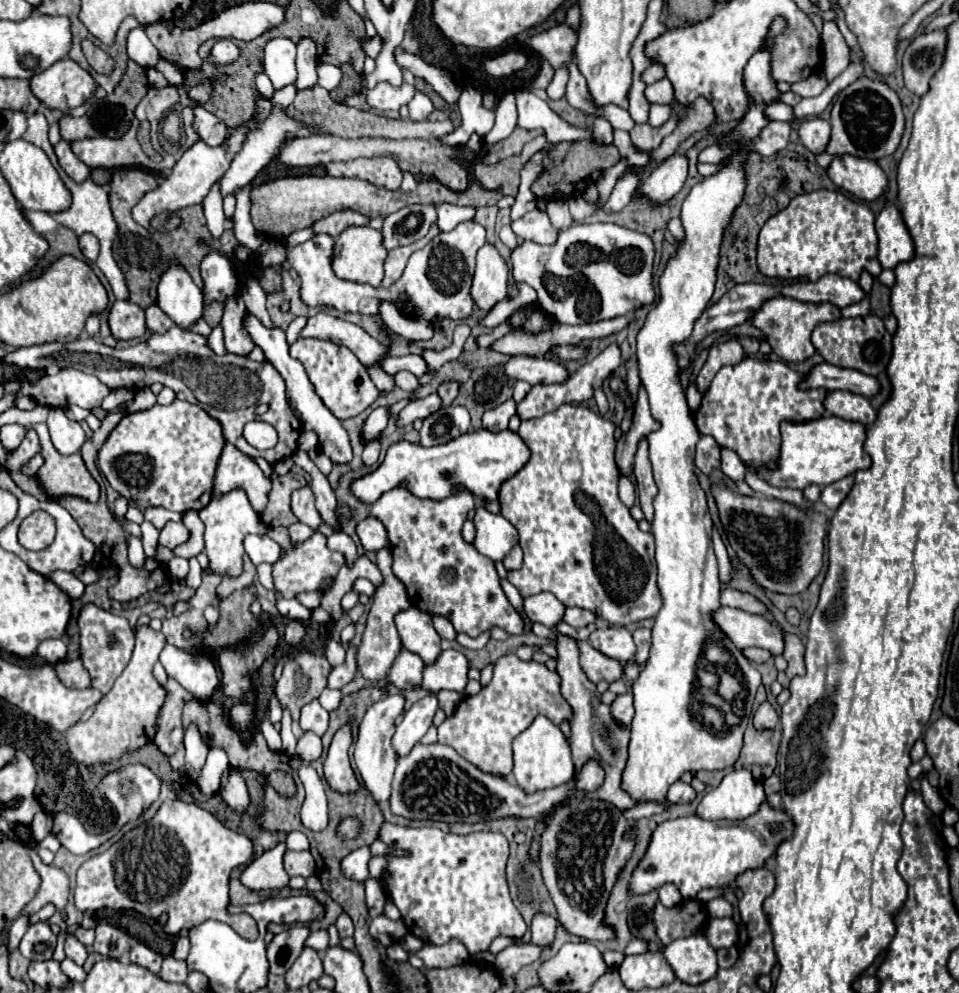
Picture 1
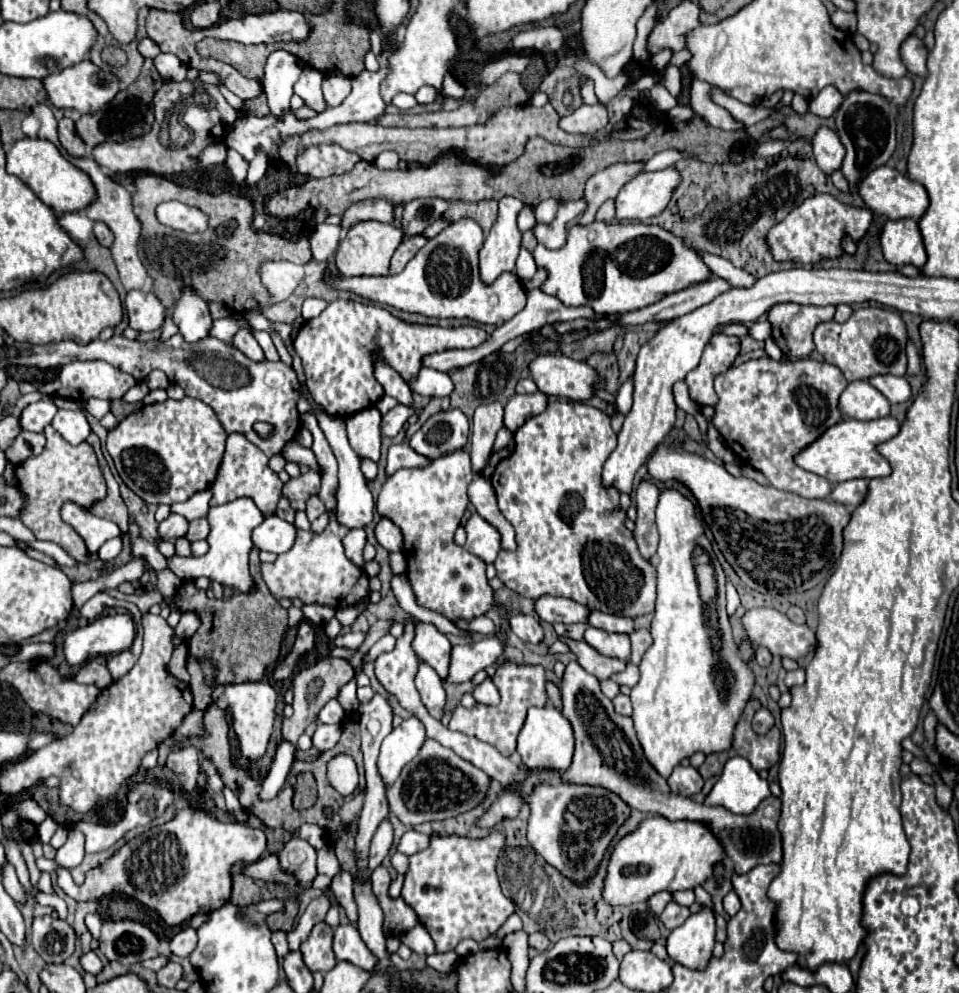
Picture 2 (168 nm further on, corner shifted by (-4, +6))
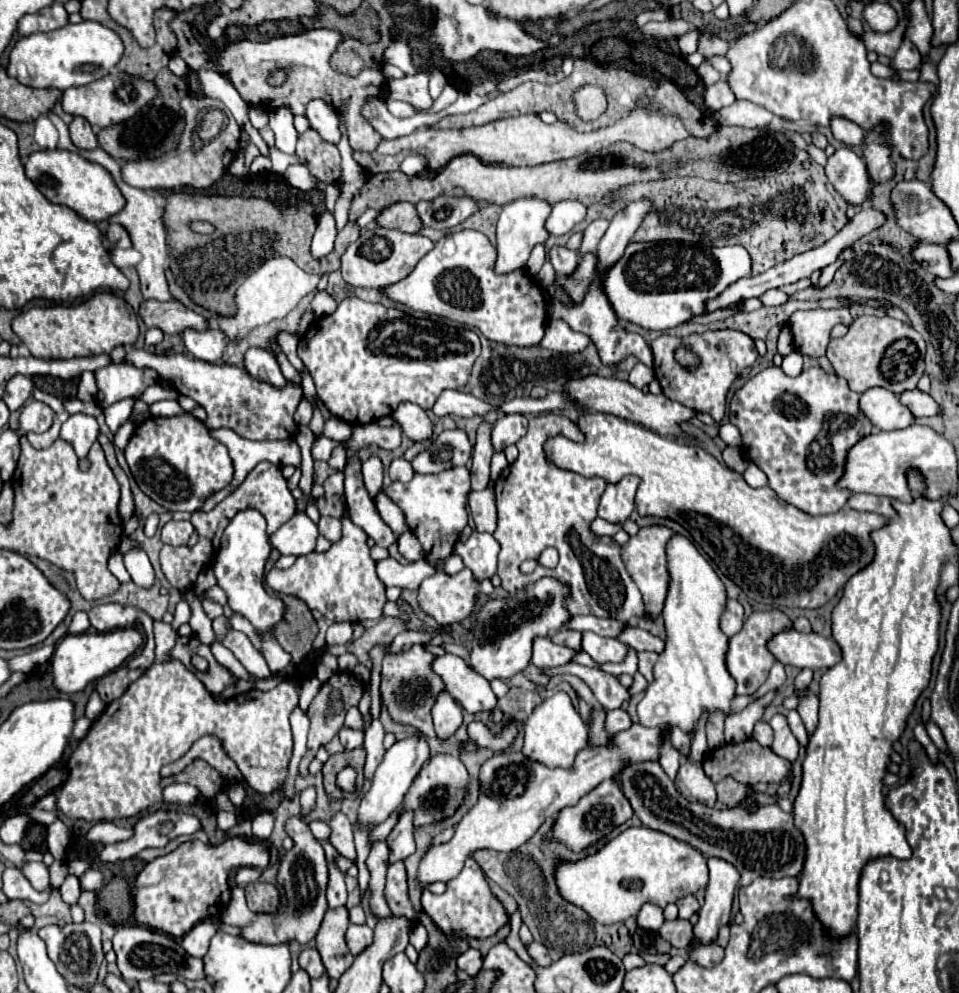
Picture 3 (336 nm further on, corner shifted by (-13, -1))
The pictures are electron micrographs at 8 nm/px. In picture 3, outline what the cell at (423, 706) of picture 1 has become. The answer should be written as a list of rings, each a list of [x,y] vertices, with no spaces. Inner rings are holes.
[[[409,736],[405,740],[397,740],[387,752],[383,762],[379,764],[371,790],[363,796],[361,806],[359,806],[359,824],[371,824],[377,826],[383,820],[387,820],[387,816],[397,810],[397,806],[401,806],[403,796],[407,794],[411,782],[415,780],[415,776],[419,774],[421,766],[429,760],[429,744],[425,742],[425,738],[421,736]]]

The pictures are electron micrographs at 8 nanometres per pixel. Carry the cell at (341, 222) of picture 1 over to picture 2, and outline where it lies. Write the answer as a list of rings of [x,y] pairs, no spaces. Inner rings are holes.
[[[366,199],[344,213],[342,227],[352,227],[360,221],[382,221],[382,223],[392,223],[394,221],[394,203],[388,203],[386,199]]]

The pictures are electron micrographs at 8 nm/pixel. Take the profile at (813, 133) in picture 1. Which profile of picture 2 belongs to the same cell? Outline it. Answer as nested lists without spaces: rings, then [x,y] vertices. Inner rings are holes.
[[[820,127],[812,141],[814,141],[816,163],[826,175],[832,175],[836,169],[842,167],[844,145],[840,143],[836,131],[832,131],[828,127]]]

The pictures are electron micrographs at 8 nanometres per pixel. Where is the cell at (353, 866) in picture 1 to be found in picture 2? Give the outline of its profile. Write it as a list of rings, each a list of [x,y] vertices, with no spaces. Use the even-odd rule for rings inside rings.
[[[384,819],[372,839],[372,847],[370,847],[370,871],[374,871],[384,857],[390,853],[392,849],[392,841],[394,841],[394,829],[390,819]]]

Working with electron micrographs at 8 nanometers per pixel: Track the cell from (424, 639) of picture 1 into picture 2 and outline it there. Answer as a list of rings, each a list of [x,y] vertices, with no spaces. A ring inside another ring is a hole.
[[[418,623],[412,647],[414,647],[418,659],[428,663],[440,675],[440,679],[448,677],[452,645],[446,639],[446,635],[442,635],[434,625]]]

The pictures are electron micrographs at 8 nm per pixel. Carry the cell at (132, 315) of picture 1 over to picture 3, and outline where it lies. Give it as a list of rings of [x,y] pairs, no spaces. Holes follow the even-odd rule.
[[[143,300],[139,316],[143,318],[147,328],[159,328],[163,334],[181,334],[185,328],[195,328],[195,330],[207,328],[207,320],[203,316],[185,308],[177,300],[169,302]]]

